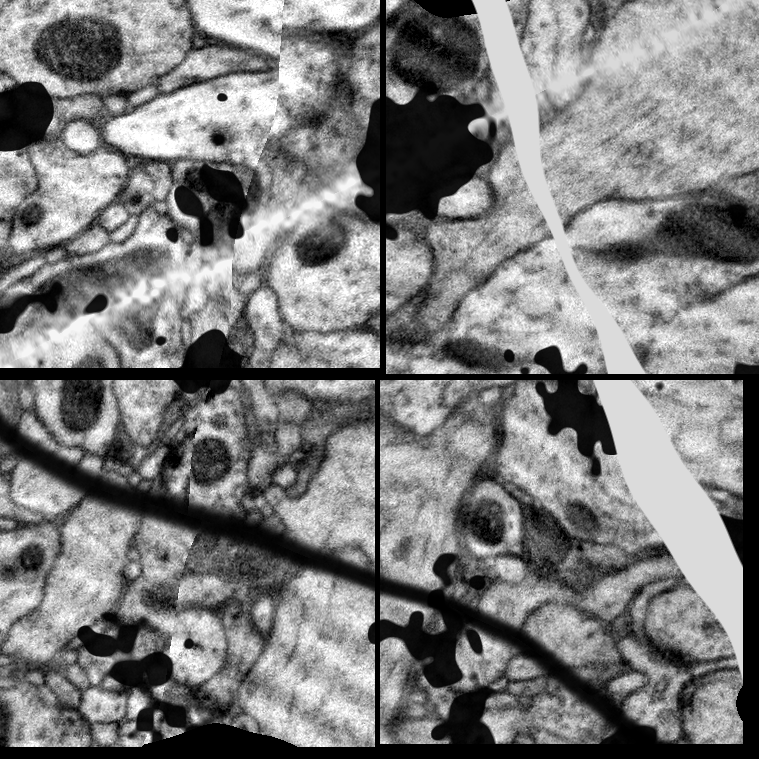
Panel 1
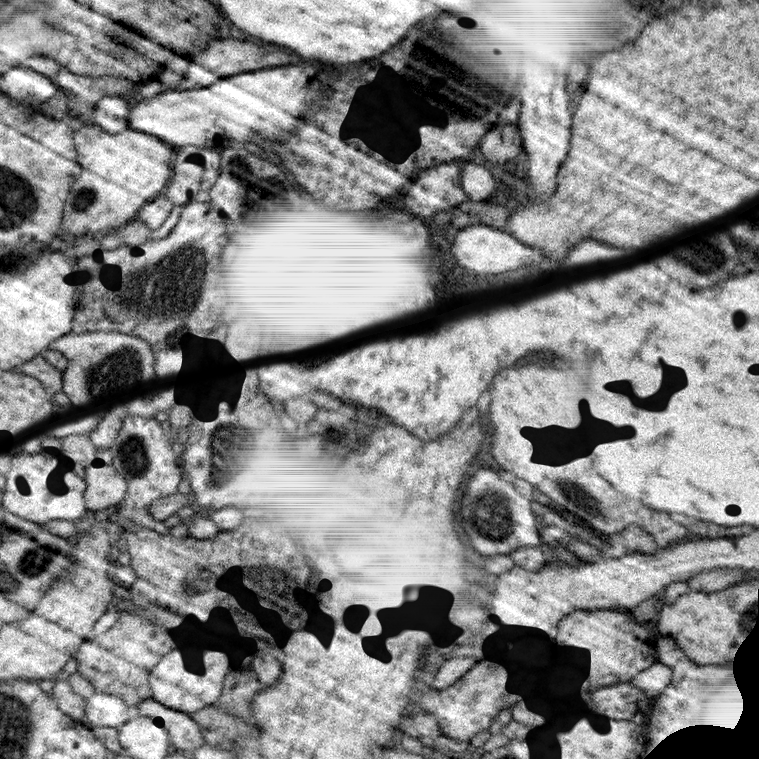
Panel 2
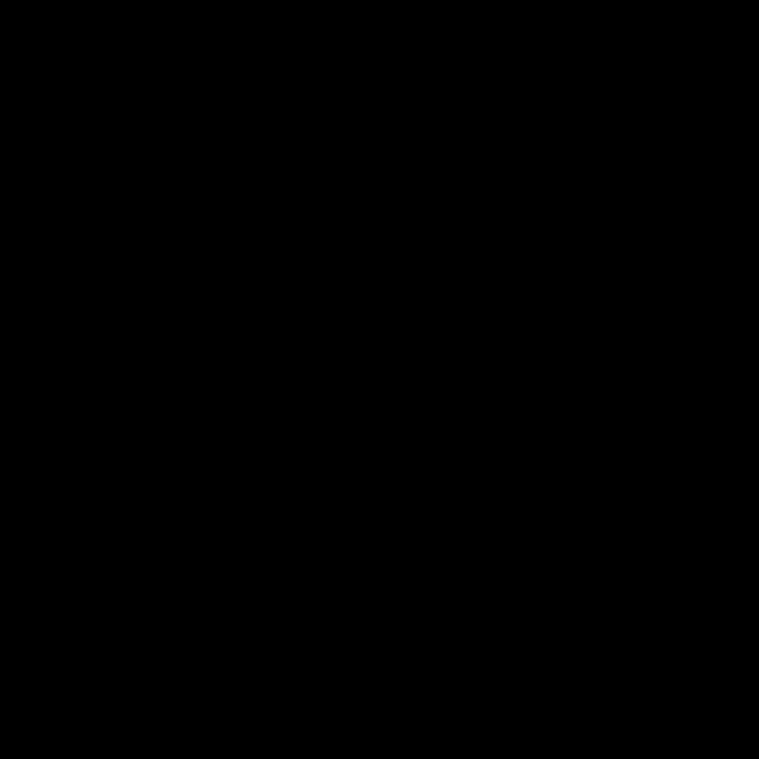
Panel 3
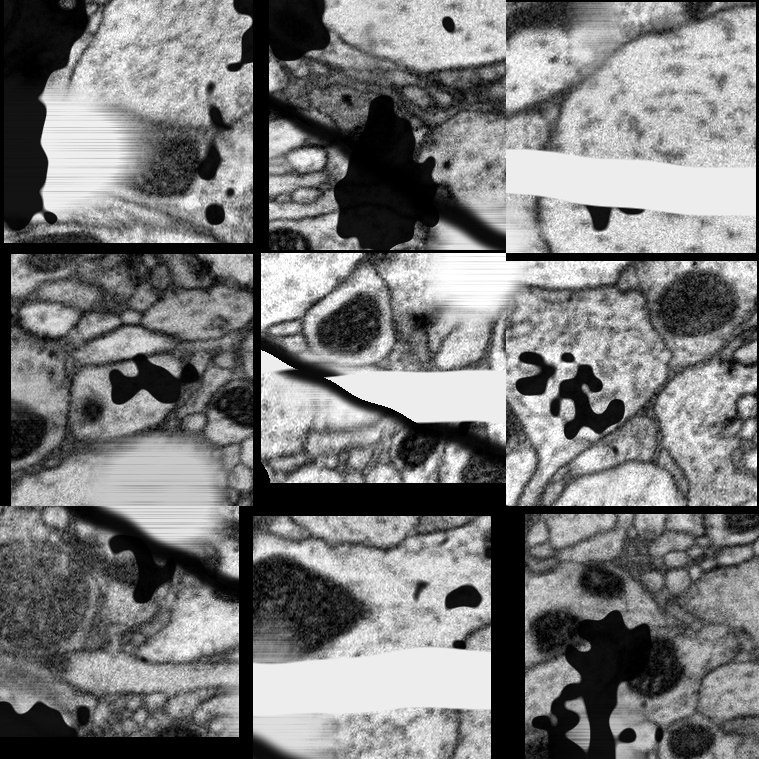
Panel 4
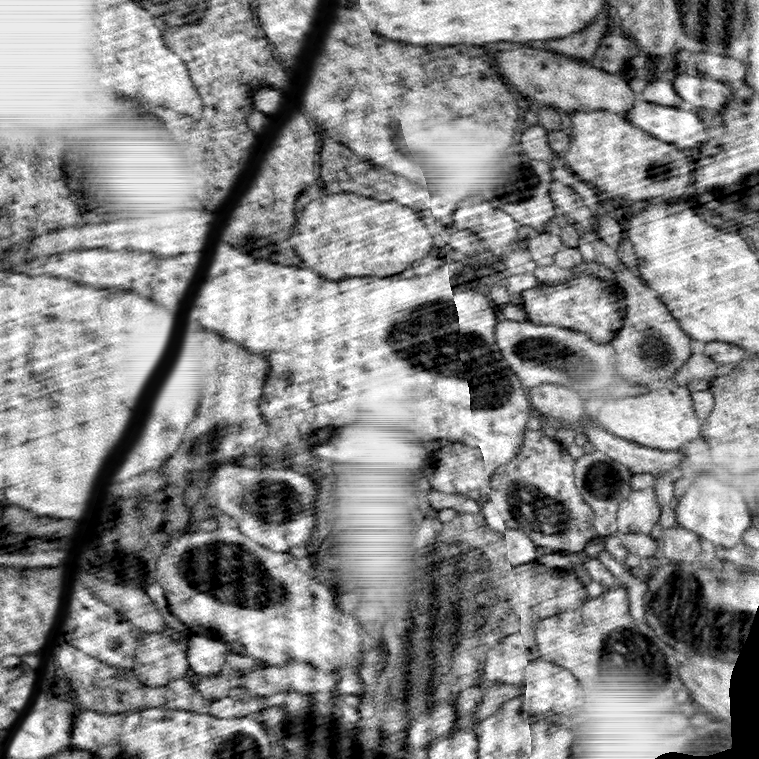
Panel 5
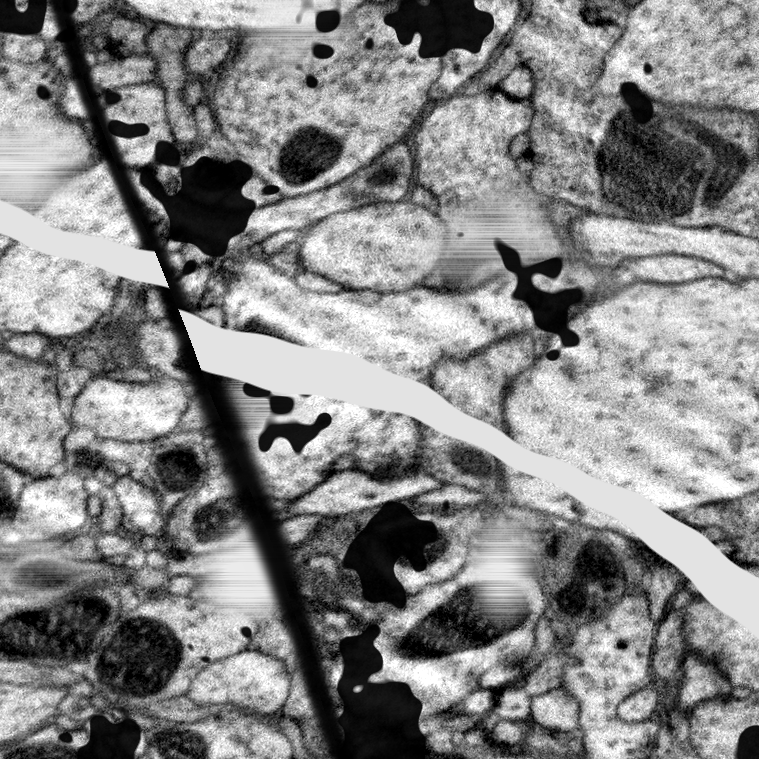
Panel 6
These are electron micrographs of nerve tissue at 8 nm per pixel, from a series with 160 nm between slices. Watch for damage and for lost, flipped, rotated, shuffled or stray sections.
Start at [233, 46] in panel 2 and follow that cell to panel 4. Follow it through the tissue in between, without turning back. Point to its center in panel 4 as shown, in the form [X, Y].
[196, 315]

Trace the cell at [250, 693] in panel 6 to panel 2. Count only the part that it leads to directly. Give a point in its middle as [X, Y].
[190, 679]

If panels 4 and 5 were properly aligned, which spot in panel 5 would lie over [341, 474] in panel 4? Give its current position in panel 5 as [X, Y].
[681, 491]

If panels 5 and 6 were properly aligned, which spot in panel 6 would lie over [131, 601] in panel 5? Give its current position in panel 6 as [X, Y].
[582, 646]

